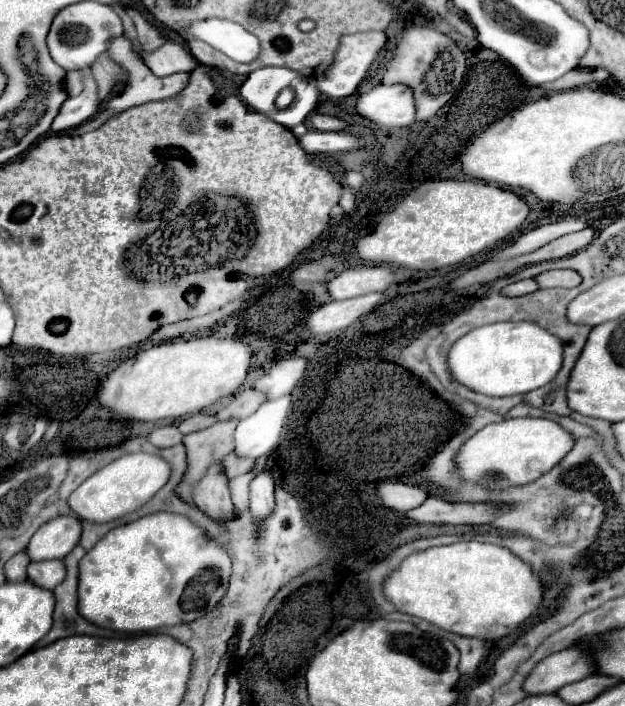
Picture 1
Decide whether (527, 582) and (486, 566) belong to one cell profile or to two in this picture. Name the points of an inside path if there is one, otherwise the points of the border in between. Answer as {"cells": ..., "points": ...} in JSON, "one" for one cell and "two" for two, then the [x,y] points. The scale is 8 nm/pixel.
{"cells":"one","points":[[507,569]]}

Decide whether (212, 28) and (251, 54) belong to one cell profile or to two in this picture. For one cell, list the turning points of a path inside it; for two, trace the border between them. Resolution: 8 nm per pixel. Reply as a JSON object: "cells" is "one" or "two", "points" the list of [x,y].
{"cells":"one","points":[[232,39]]}

